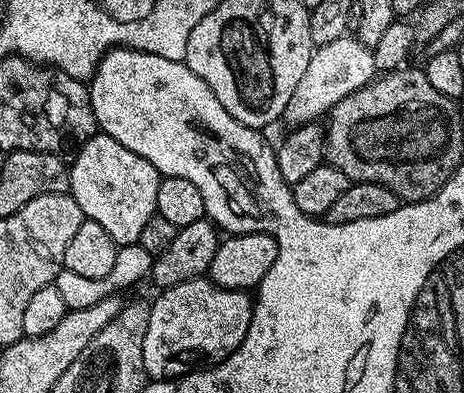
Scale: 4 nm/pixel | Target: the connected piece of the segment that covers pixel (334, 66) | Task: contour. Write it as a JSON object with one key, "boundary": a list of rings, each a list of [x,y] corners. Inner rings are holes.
{"boundary":[[[345,36],[338,40],[330,40],[330,44],[313,49],[310,64],[306,64],[306,73],[298,80],[298,88],[294,88],[294,96],[290,96],[287,108],[289,115],[300,118],[296,120],[314,120],[318,114],[325,115],[333,106],[338,105],[346,96],[358,92],[377,77],[372,47],[364,46],[359,38]]]}

